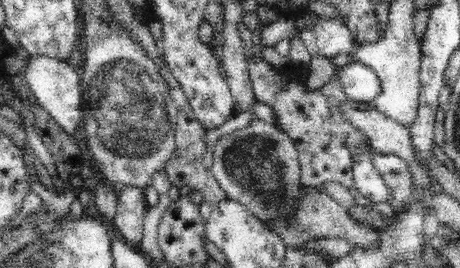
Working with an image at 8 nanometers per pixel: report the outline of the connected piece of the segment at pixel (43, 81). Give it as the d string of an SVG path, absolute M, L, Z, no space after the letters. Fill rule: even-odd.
M35 55L28 58L24 75L38 103L57 121L67 133L73 134L83 120L83 94L80 86L80 71L74 69L67 61L46 56Z

